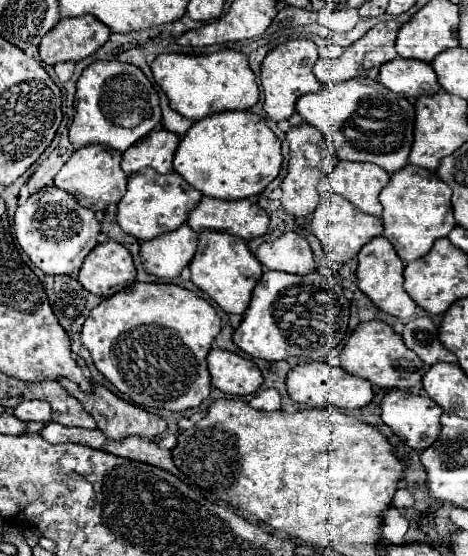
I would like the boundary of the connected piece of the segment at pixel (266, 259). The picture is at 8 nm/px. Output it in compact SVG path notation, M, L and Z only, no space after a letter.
M284 232L276 240L262 242L254 256L266 270L280 270L288 274L310 274L316 270L308 242L296 232Z

